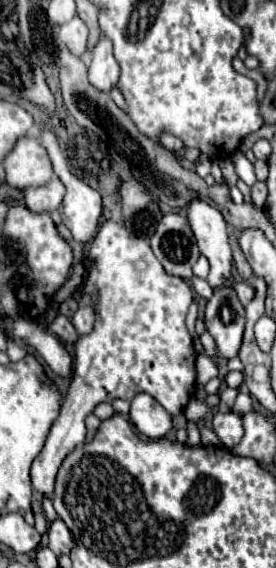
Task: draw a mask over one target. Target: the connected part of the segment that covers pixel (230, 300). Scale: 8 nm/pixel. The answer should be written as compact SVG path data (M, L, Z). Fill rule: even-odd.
M231 285L217 287L207 301L203 317L207 331L217 343L219 355L233 359L241 347L245 327L245 309L237 299L235 289Z

